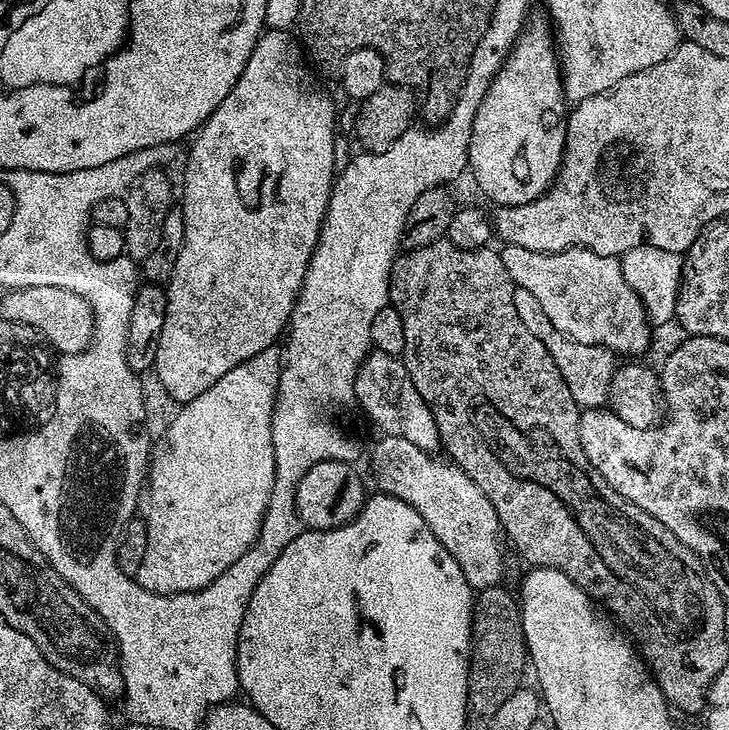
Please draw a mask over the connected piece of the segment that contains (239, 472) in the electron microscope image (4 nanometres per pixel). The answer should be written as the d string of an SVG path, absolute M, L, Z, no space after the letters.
M275 347L234 366L234 370L222 374L210 390L202 390L198 398L181 407L180 413L169 422L160 445L157 448L155 445L146 473L146 556L134 577L146 590L169 596L210 586L214 578L234 566L256 541L274 486L272 411L281 367L282 356Z

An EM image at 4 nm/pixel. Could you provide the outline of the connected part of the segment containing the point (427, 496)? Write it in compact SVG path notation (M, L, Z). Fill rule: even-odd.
M387 434L379 438L381 440L372 448L372 476L377 484L375 487L394 498L402 498L402 502L414 506L414 510L418 510L418 514L426 518L426 526L430 526L430 530L434 530L434 538L438 538L438 542L442 542L442 546L450 550L450 558L454 558L454 562L462 566L462 574L472 589L497 587L503 581L500 579L504 576L504 552L500 549L500 519L490 498L482 494L480 487L457 464L447 459L439 460L439 455L414 446L414 442L406 442L406 438Z

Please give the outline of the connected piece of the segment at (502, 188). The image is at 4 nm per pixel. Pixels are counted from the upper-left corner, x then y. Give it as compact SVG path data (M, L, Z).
M534 20L520 33L512 53L504 59L504 65L492 79L488 93L482 98L482 106L478 106L478 114L474 116L474 130L470 134L470 176L472 172L477 186L493 200L493 205L505 208L525 204L544 195L556 179L560 162L564 158L570 108L564 95L564 77L560 71L558 45L549 21Z

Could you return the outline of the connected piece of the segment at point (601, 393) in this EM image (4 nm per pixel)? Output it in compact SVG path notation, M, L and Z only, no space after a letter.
M517 288L514 294L514 307L518 309L518 318L530 329L530 334L550 350L550 358L554 358L554 366L562 374L566 386L570 386L570 394L574 394L574 402L579 404L581 409L602 408L609 403L612 390L612 379L618 367L617 353L609 348L602 347L601 344L583 344L574 342L566 334L562 334L546 318L546 310L542 310L542 305L530 290Z

